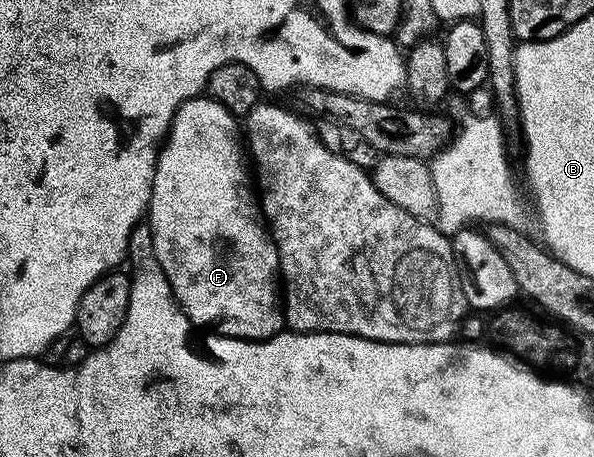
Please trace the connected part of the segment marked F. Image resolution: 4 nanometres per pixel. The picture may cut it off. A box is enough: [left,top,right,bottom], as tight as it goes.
[148,97,284,341]

